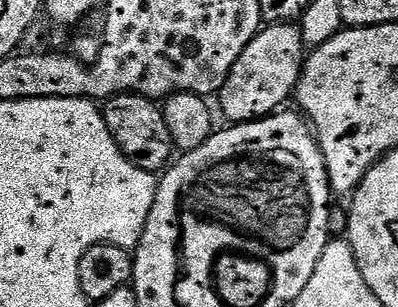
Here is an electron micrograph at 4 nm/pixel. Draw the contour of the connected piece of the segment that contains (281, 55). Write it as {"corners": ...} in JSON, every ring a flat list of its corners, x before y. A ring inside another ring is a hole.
{"corners":[[291,22,267,24,260,29,257,36,237,56,237,64,231,66,225,84,219,90,217,101,223,114,231,124,256,122,276,113,287,97,296,93,299,75,303,72,305,47,302,32,298,25]]}

